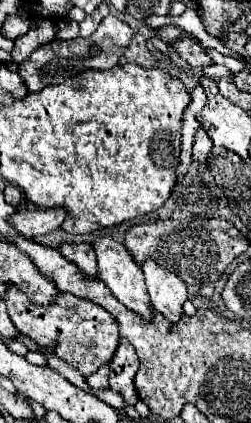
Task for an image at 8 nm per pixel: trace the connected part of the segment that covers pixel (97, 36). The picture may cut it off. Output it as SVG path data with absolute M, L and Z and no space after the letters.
M107 16L97 30L87 36L87 38L73 38L73 40L61 40L61 42L49 42L41 48L37 48L29 60L25 60L19 64L18 73L25 80L29 92L39 92L49 84L59 84L65 78L75 76L79 70L85 68L97 68L97 70L109 70L113 66L117 66L119 58L125 54L129 42L133 38L133 30L129 28L129 24L121 22L115 16Z

